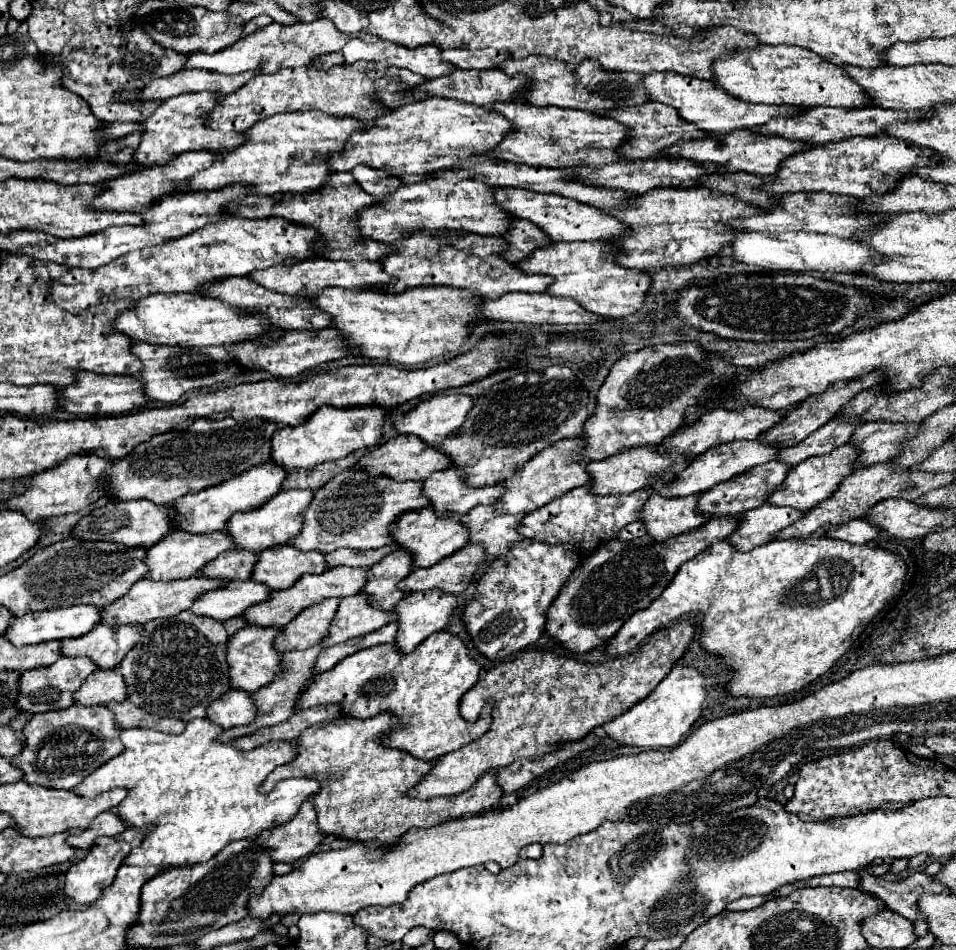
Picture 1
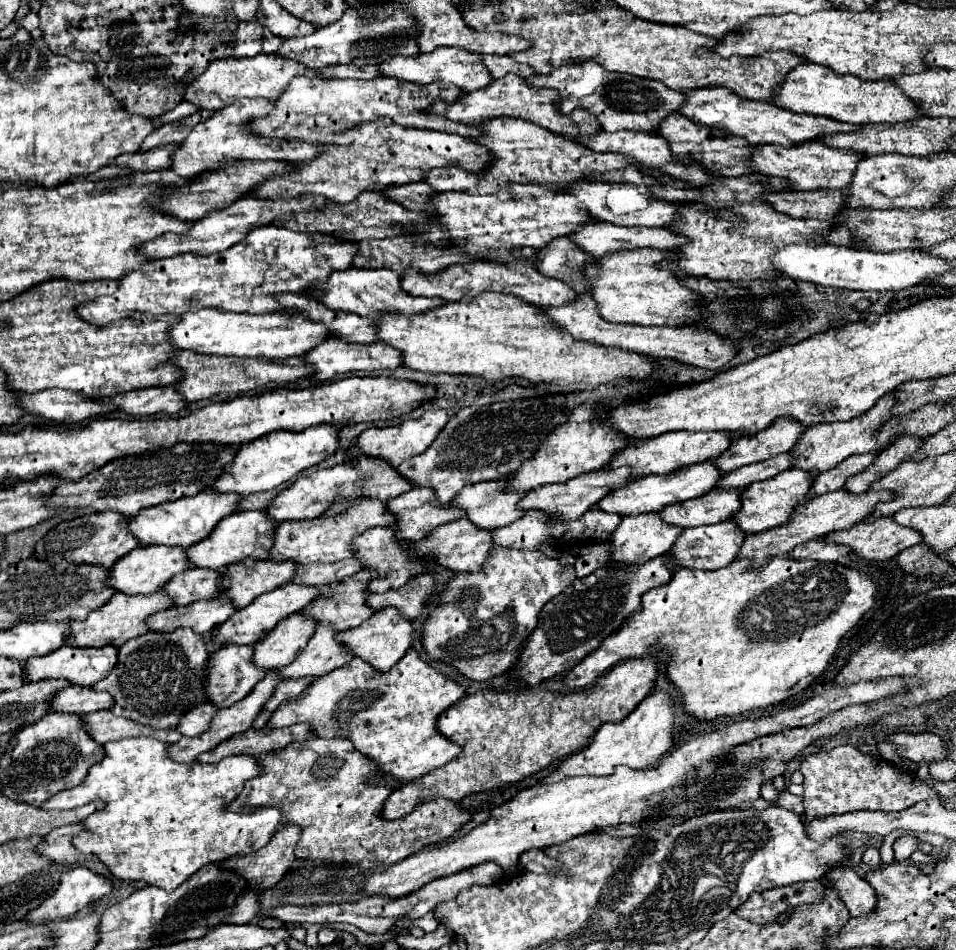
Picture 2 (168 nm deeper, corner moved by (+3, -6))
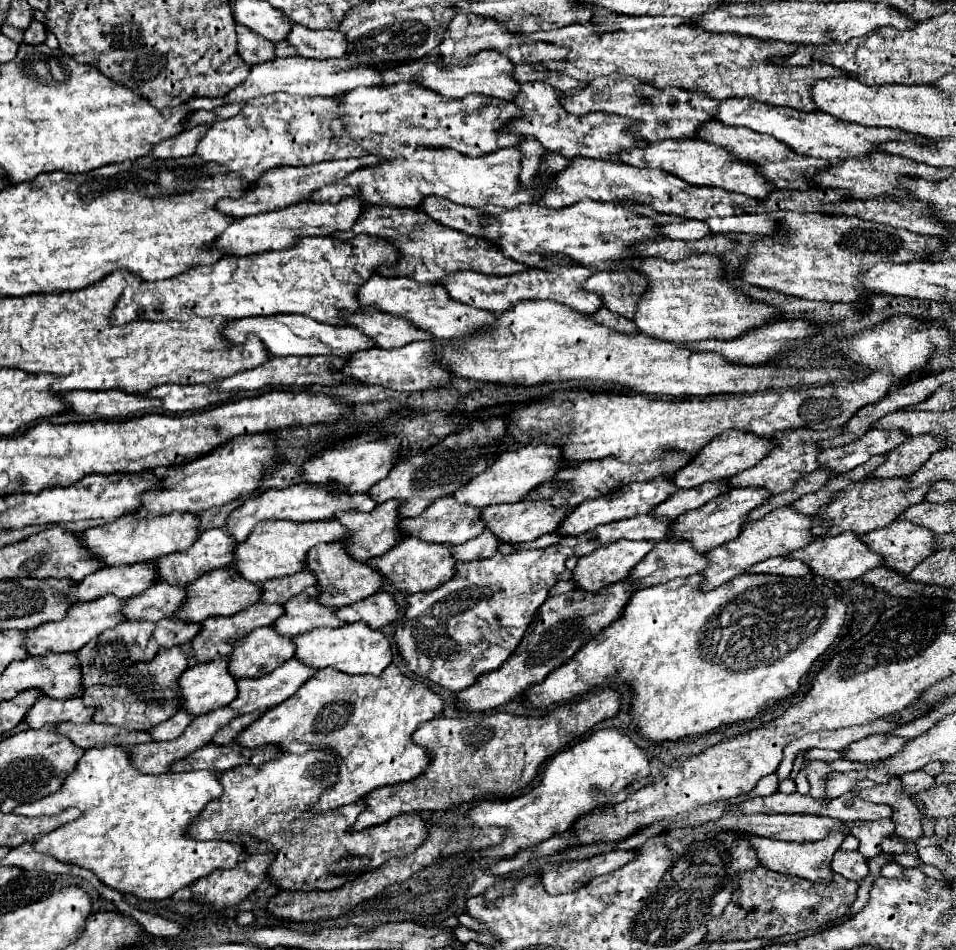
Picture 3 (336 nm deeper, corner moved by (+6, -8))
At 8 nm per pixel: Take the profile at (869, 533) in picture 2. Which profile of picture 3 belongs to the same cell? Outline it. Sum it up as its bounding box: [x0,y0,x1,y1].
[789,533,883,579]

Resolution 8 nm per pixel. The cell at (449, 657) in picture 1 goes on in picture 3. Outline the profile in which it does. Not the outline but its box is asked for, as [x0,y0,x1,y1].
[235,665,443,811]

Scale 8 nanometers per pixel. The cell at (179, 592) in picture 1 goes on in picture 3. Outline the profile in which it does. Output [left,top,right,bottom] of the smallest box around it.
[27,595,123,655]

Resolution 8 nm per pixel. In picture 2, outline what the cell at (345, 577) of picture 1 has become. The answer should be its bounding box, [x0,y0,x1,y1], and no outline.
[210,583,320,645]

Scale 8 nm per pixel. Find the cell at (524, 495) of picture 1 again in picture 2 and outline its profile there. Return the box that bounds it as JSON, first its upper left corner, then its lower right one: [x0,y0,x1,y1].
[450,479,524,529]

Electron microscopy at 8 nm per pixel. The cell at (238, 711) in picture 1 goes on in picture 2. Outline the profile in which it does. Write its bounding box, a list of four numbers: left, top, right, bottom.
[176,703,218,737]

